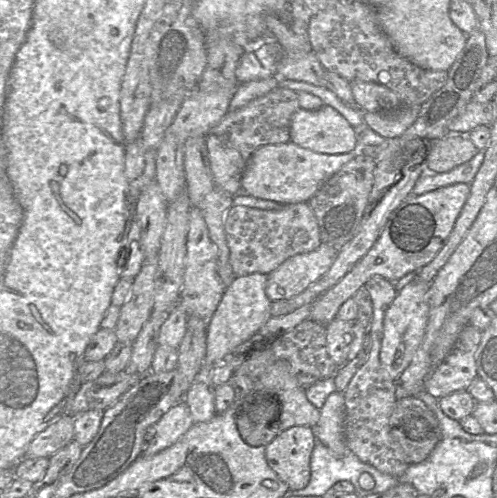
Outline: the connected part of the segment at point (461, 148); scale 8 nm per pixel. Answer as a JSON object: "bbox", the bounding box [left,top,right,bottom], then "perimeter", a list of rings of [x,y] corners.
{"bbox":[426,134,478,173],"perimeter":[[[448,134],[430,143],[426,170],[436,173],[448,172],[471,160],[478,151],[467,135]]]}

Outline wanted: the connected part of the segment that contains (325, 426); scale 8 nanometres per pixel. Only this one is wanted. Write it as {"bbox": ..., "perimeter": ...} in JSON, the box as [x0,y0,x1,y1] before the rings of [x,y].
{"bbox":[313,392,349,457],"perimeter":[[[344,392],[331,393],[320,409],[320,419],[313,428],[316,440],[338,457],[349,450],[344,437],[344,410]]]}

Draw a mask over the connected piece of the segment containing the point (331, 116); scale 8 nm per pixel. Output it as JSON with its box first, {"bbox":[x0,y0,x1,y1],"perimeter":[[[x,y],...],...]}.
{"bbox":[291,105,357,155],"perimeter":[[[324,105],[318,110],[298,110],[292,117],[291,142],[317,153],[338,155],[357,152],[357,131],[337,110]]]}

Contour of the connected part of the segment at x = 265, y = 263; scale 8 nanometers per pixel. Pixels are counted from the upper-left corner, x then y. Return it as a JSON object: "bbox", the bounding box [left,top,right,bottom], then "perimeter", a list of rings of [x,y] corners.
{"bbox":[225,202,322,276],"perimeter":[[[307,202],[286,204],[277,210],[232,205],[225,216],[225,233],[235,276],[267,275],[288,258],[312,252],[322,243],[316,216]]]}

